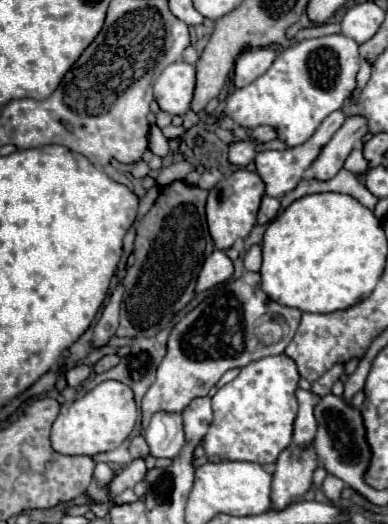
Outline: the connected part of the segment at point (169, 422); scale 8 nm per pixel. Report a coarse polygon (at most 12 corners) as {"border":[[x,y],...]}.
{"border":[[156,413],[144,431],[150,455],[174,459],[186,443],[182,415]]}

